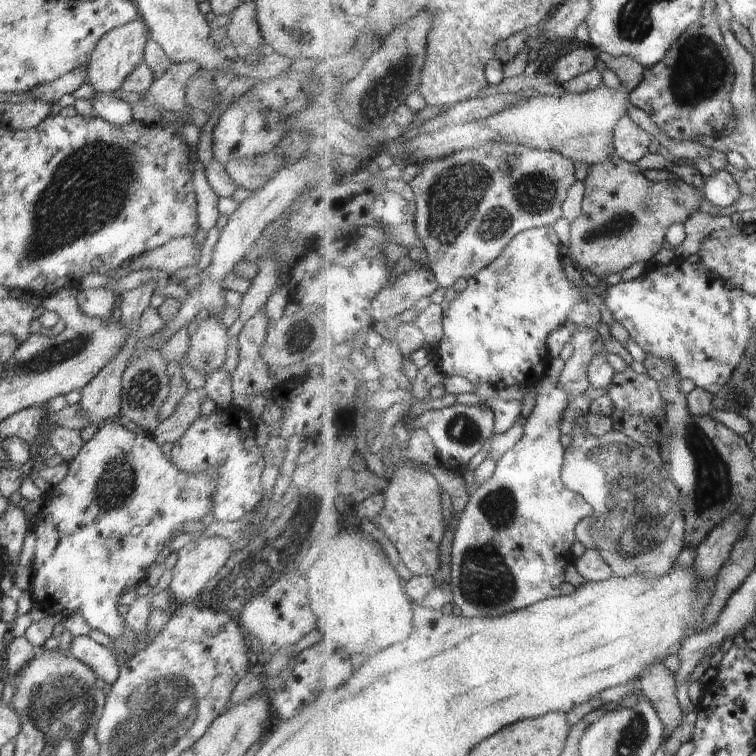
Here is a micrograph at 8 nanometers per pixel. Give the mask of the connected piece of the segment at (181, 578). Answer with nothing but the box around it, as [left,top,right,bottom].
[169,536,233,604]

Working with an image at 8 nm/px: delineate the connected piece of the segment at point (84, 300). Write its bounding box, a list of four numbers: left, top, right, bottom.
[77,289,118,317]

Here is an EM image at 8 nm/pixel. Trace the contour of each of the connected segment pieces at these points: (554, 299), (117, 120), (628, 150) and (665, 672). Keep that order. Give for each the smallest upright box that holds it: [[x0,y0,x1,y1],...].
[[437,226,589,390],[90,91,134,127],[615,116,650,163],[639,659,684,735]]

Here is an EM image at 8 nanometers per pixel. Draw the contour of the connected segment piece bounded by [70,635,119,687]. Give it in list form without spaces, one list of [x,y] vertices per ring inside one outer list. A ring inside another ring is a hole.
[[[88,635],[73,638],[70,655],[110,687],[119,678],[119,666],[110,650],[97,644]]]

